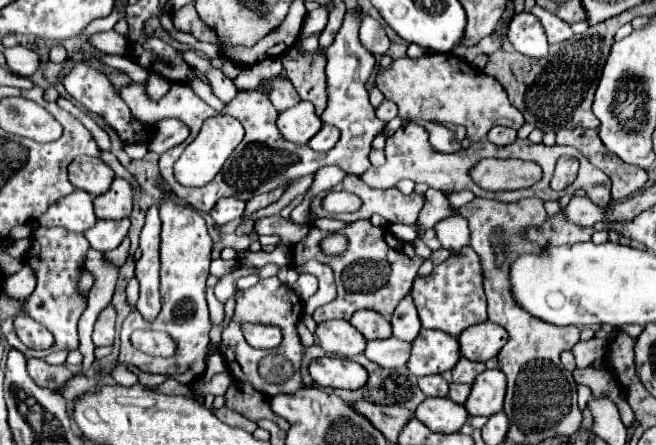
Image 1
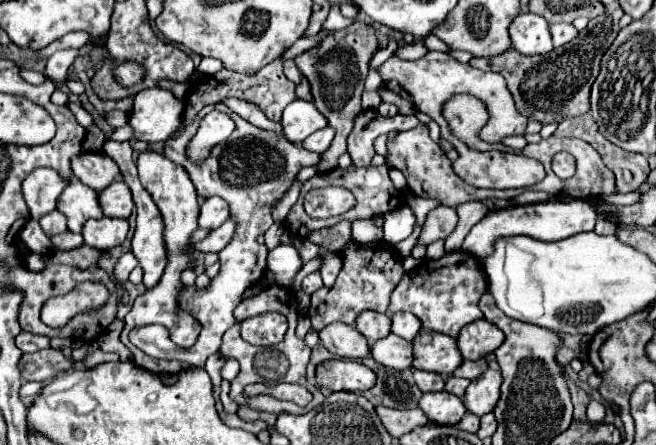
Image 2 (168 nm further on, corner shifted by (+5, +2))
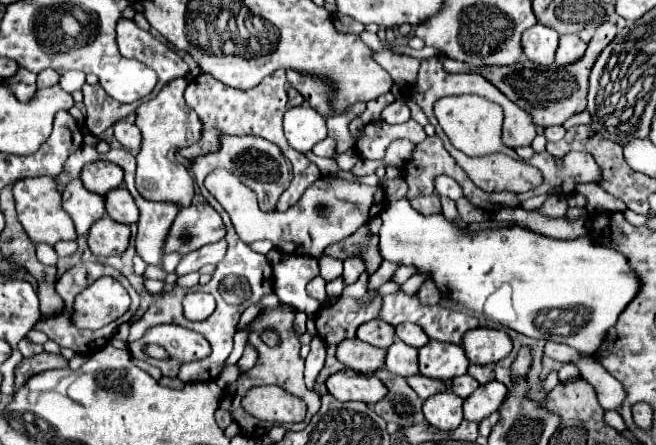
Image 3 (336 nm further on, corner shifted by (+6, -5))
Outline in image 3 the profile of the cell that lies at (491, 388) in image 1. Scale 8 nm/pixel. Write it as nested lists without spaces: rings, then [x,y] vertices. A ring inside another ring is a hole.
[[[498,380],[478,386],[478,390],[474,390],[464,400],[464,418],[470,422],[484,420],[486,416],[490,416],[492,412],[496,412],[500,408],[506,394],[508,394],[508,388]]]

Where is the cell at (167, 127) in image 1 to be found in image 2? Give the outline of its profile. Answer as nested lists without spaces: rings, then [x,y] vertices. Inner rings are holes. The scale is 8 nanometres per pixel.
[[[143,89],[135,95],[133,111],[129,115],[129,127],[133,129],[133,137],[145,143],[159,143],[165,141],[181,123],[183,119],[184,100],[173,97],[169,89]]]

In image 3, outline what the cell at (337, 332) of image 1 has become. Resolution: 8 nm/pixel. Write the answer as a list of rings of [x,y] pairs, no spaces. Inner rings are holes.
[[[348,338],[338,344],[336,358],[352,370],[358,370],[362,374],[374,374],[380,366],[384,366],[386,350],[374,348],[372,344],[366,344],[358,338]]]

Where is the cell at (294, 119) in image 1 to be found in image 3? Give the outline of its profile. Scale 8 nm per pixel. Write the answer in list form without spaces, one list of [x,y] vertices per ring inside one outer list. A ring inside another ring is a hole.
[[[308,104],[286,110],[284,114],[284,134],[288,144],[298,152],[308,152],[316,142],[326,138],[324,118],[312,110]]]

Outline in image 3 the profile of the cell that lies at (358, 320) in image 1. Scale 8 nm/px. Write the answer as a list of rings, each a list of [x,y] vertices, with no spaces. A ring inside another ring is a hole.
[[[378,318],[378,320],[370,320],[370,322],[360,324],[356,336],[360,340],[372,344],[372,346],[388,348],[394,342],[394,328],[388,322],[384,322],[384,320]]]

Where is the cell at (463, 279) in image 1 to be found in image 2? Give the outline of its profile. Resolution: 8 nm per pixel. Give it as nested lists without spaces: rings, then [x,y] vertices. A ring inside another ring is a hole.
[[[465,251],[445,253],[437,261],[423,261],[417,269],[407,273],[405,279],[401,279],[401,283],[393,289],[387,315],[409,311],[421,319],[423,329],[457,337],[463,325],[483,319],[481,309],[477,305],[487,289],[485,285],[485,275],[479,267],[479,261],[473,255]]]

